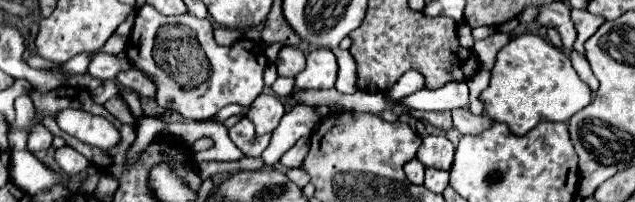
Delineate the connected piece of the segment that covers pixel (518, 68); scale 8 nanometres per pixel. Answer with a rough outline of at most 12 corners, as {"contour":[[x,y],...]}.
{"contour":[[537,34],[498,52],[486,114],[522,136],[592,102]]}

